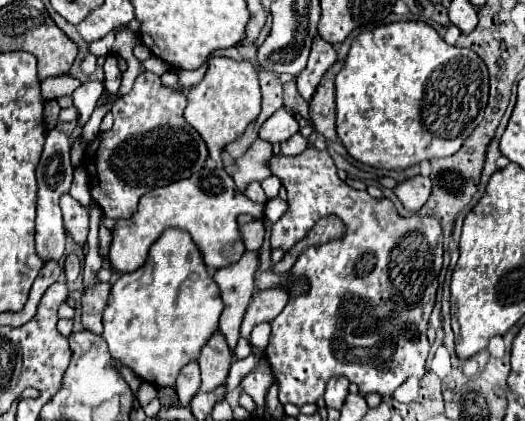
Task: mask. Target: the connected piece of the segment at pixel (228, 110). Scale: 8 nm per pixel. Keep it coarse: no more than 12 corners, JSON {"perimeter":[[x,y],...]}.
{"perimeter":[[209,57],[187,91],[185,121],[209,155],[261,111],[249,61]]}

